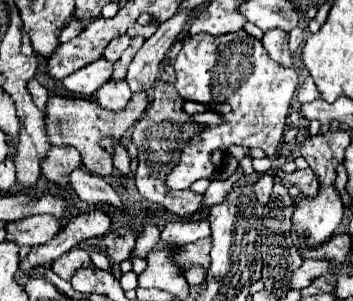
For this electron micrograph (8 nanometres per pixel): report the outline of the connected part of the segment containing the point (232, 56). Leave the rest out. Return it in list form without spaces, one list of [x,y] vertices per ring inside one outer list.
[[[244,30],[218,38],[210,34],[190,36],[176,58],[174,68],[178,94],[184,100],[208,104],[210,110],[216,110],[224,116],[224,124],[202,132],[198,138],[186,144],[180,162],[166,178],[166,184],[172,190],[184,190],[200,178],[210,178],[214,170],[214,150],[228,152],[232,144],[242,144],[248,148],[262,148],[268,156],[276,154],[286,128],[288,108],[298,86],[298,70],[278,66],[268,56],[262,42]]]

